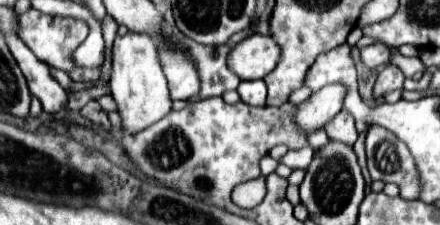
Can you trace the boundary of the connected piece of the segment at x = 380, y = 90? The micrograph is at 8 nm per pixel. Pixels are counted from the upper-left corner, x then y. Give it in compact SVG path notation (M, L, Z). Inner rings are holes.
M388 64L380 74L378 74L378 80L376 80L376 86L374 86L374 94L376 96L384 96L386 92L390 90L396 90L396 88L402 88L404 84L404 74L398 66L394 64Z

